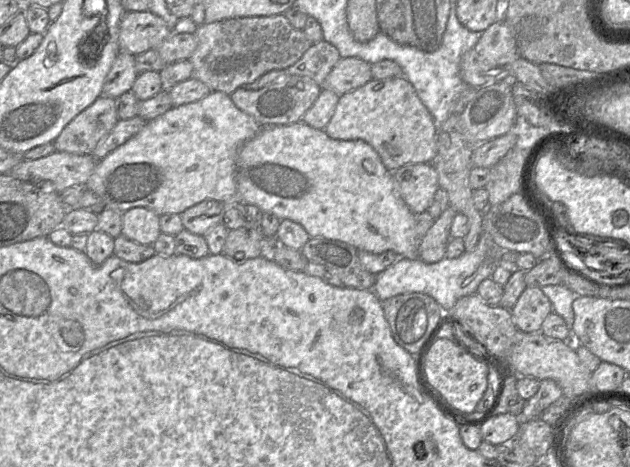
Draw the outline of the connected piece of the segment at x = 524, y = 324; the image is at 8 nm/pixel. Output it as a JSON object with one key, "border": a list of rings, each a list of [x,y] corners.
{"border":[[[527,286],[510,309],[514,323],[523,333],[539,332],[553,306],[541,287]]]}

